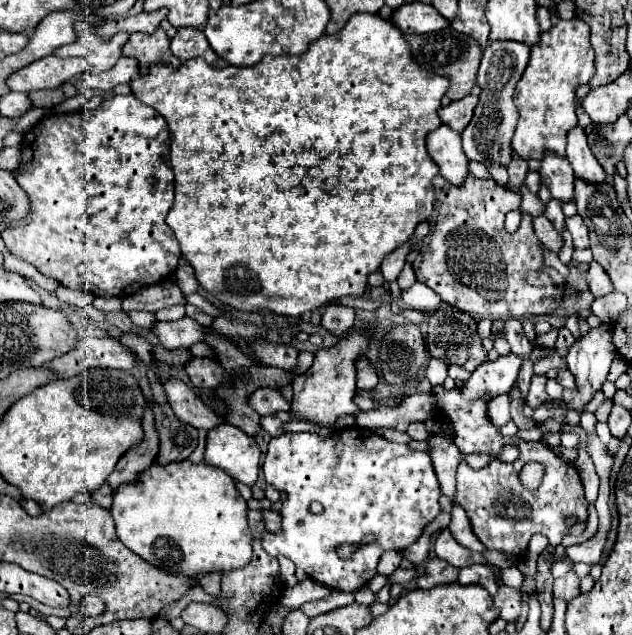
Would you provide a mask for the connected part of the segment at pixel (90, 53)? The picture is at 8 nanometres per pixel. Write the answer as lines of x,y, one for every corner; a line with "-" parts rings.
83,25
77,27
77,41
65,47
59,47
55,55
59,57
83,57
91,69
109,71
121,57
121,49
127,43
129,33
117,33
115,37
103,41
93,31

